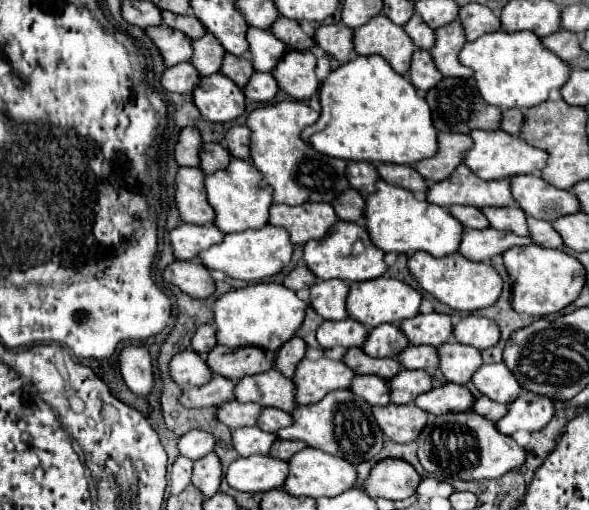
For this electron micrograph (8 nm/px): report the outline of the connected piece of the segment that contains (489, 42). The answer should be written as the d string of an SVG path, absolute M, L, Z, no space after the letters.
M504 29L466 43L460 51L460 63L474 69L476 85L486 103L500 109L522 109L548 101L552 89L562 89L572 67L540 45L540 37L528 31L508 33Z

